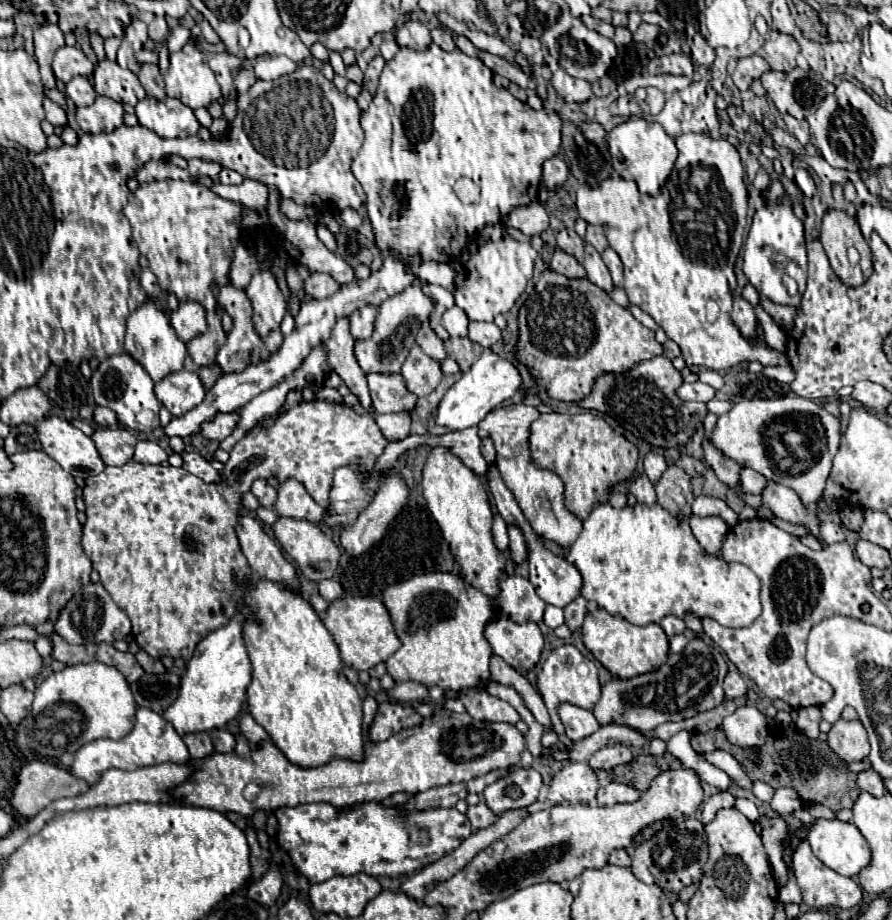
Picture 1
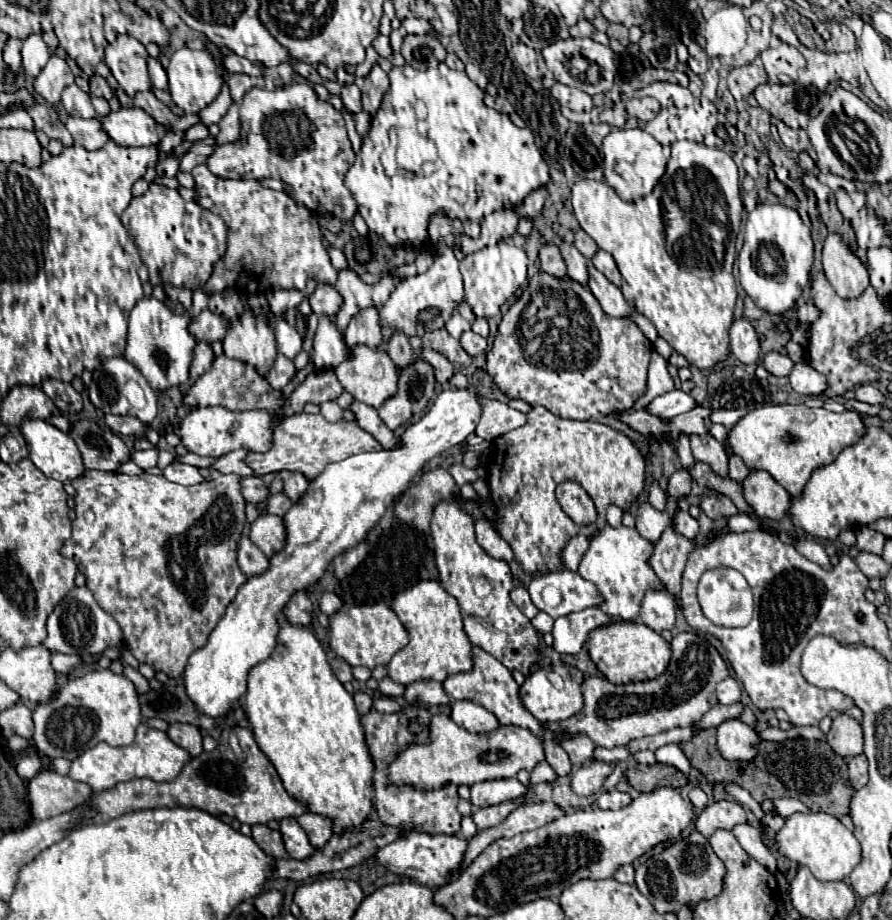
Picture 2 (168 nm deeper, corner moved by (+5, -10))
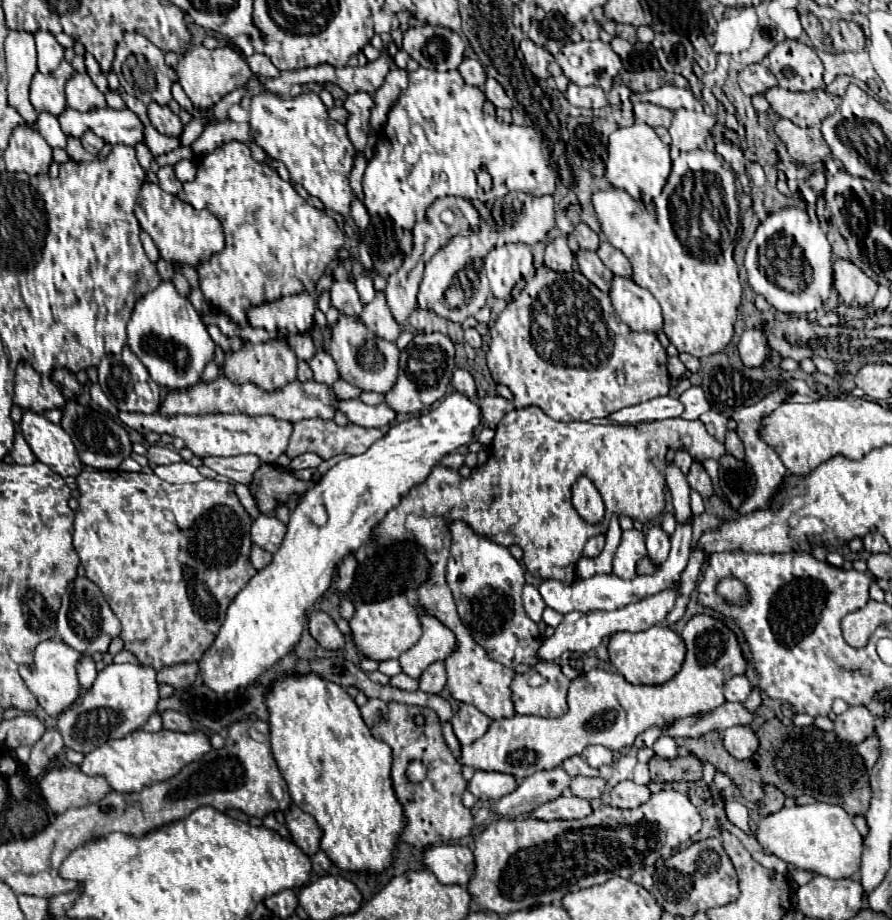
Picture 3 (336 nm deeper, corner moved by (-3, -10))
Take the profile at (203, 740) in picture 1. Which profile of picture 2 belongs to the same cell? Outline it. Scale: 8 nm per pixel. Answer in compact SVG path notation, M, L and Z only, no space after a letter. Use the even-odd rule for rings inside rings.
M171 723L167 729L167 735L171 741L179 747L183 747L191 757L197 757L203 753L203 737L201 731L195 725L189 723Z

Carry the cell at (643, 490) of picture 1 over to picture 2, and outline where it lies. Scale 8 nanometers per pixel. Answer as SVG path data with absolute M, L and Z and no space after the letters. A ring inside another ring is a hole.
M643 501L639 503L637 507L637 513L635 513L635 519L637 519L637 531L649 539L651 543L657 543L659 541L659 535L663 533L663 529L667 527L671 515L665 513L665 511L657 511L649 501Z

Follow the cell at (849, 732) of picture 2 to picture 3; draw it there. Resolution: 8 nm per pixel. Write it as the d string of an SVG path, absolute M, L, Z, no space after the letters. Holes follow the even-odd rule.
M865 705L849 707L835 719L835 733L849 743L861 743L875 731L875 717Z

